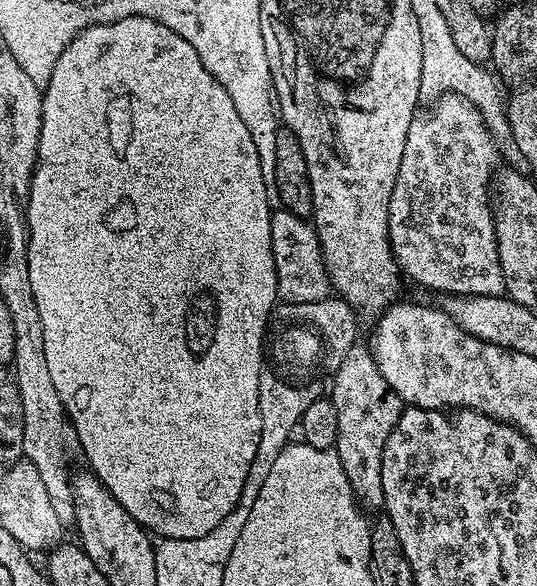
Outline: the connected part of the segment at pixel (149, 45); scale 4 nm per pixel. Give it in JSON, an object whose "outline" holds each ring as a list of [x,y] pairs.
{"outline":[[[127,17],[127,18],[126,18],[126,19],[118,19],[118,20],[117,20],[117,21],[115,21],[115,22],[114,22],[114,23],[106,23],[106,24],[105,24],[105,25],[92,25],[92,26],[90,26],[90,28],[89,28],[89,29],[83,29],[83,30],[82,30],[82,31],[81,31],[81,32],[80,32],[80,33],[79,33],[79,34],[78,34],[78,36],[77,36],[77,37],[76,37],[76,38],[74,38],[74,39],[73,39],[73,41],[72,41],[72,42],[70,42],[70,43],[69,43],[69,45],[68,45],[68,46],[67,46],[67,47],[65,47],[65,48],[64,48],[64,50],[63,50],[63,51],[62,51],[62,55],[58,55],[58,63],[54,63],[54,71],[53,71],[53,72],[52,72],[52,74],[51,74],[51,75],[50,75],[50,83],[49,83],[49,84],[48,84],[48,85],[47,85],[47,87],[46,87],[46,88],[45,88],[45,89],[43,89],[43,90],[42,90],[42,125],[41,125],[41,127],[40,127],[40,138],[39,138],[39,139],[38,139],[38,151],[37,151],[37,152],[36,152],[36,167],[35,167],[35,169],[33,169],[33,170],[32,170],[32,182],[31,182],[31,183],[30,183],[30,195],[29,195],[29,196],[28,196],[28,204],[27,204],[27,206],[28,206],[28,274],[29,274],[29,275],[30,275],[30,289],[31,289],[31,290],[32,290],[32,291],[34,291],[34,303],[35,303],[35,304],[36,304],[36,306],[37,306],[37,307],[38,307],[38,319],[39,319],[39,320],[40,320],[40,323],[41,323],[41,325],[42,325],[42,347],[43,347],[43,348],[44,348],[44,350],[45,350],[45,351],[46,351],[46,359],[45,359],[45,360],[44,360],[44,364],[45,364],[45,365],[46,365],[46,367],[50,367],[50,383],[54,383],[54,391],[58,391],[58,395],[59,395],[59,396],[60,396],[60,398],[61,398],[61,399],[62,399],[62,403],[63,403],[63,404],[64,404],[64,409],[65,409],[65,410],[66,410],[66,412],[68,412],[68,420],[69,420],[69,421],[71,421],[71,423],[72,423],[72,430],[73,430],[73,431],[74,431],[74,432],[76,432],[76,439],[77,439],[77,442],[78,442],[78,449],[81,449],[81,451],[82,451],[82,452],[84,452],[84,457],[85,457],[85,459],[86,459],[86,460],[88,460],[88,465],[87,465],[87,468],[88,468],[88,469],[89,469],[89,470],[91,470],[91,472],[93,472],[93,473],[95,473],[95,474],[96,474],[96,477],[97,477],[97,479],[98,479],[98,480],[99,480],[99,481],[100,481],[100,482],[101,482],[101,483],[102,483],[102,484],[104,484],[104,486],[106,486],[106,487],[107,487],[107,488],[108,488],[108,490],[109,490],[109,491],[110,491],[110,495],[114,495],[114,499],[118,499],[118,503],[122,503],[122,507],[126,507],[126,511],[127,511],[127,512],[128,512],[128,513],[129,513],[129,514],[130,514],[130,515],[131,515],[131,516],[132,516],[132,518],[133,518],[133,519],[134,519],[134,520],[136,520],[136,522],[138,522],[138,524],[140,524],[140,526],[141,526],[141,527],[143,527],[143,528],[144,528],[144,529],[147,529],[147,530],[148,530],[148,532],[149,532],[149,534],[152,534],[152,535],[155,535],[155,536],[156,536],[156,537],[157,537],[157,538],[160,538],[160,539],[163,539],[163,538],[166,538],[166,537],[169,537],[169,538],[170,538],[170,539],[190,539],[190,540],[191,540],[191,541],[193,541],[193,540],[194,540],[194,539],[202,539],[202,535],[206,535],[206,531],[214,531],[214,527],[218,527],[218,523],[222,523],[222,519],[226,519],[226,515],[230,515],[230,511],[234,511],[234,507],[235,507],[235,506],[236,506],[236,504],[237,504],[237,503],[238,503],[238,499],[239,499],[239,498],[240,498],[240,496],[241,496],[241,495],[242,495],[242,487],[243,487],[243,486],[244,486],[244,484],[245,484],[245,483],[246,483],[246,475],[247,475],[247,474],[248,474],[248,472],[249,472],[249,471],[250,471],[250,463],[254,463],[254,454],[256,454],[256,453],[257,453],[257,452],[258,452],[258,439],[262,439],[262,415],[261,415],[261,414],[260,414],[260,412],[259,412],[259,411],[258,411],[258,383],[259,383],[259,382],[260,382],[260,364],[262,364],[262,363],[263,363],[263,361],[264,361],[264,331],[265,331],[265,329],[267,329],[267,328],[268,328],[268,322],[269,322],[269,320],[270,320],[270,318],[271,318],[271,317],[272,317],[272,316],[273,316],[273,313],[274,313],[274,310],[275,310],[275,309],[276,309],[276,308],[277,308],[277,305],[278,305],[278,298],[277,298],[277,295],[276,295],[276,268],[275,268],[275,267],[274,267],[274,255],[273,255],[273,254],[272,254],[272,244],[271,244],[271,243],[270,243],[270,219],[271,219],[271,218],[272,218],[272,215],[273,215],[273,212],[274,212],[274,209],[273,209],[273,206],[271,206],[271,205],[269,205],[269,203],[268,203],[268,200],[267,200],[267,199],[266,199],[266,183],[262,183],[262,167],[261,167],[261,166],[260,166],[260,164],[259,164],[259,163],[258,163],[258,147],[254,147],[254,139],[250,139],[250,131],[246,131],[246,123],[245,123],[245,122],[244,122],[244,115],[243,115],[243,113],[240,113],[240,112],[239,112],[239,111],[238,111],[238,107],[237,107],[237,106],[236,106],[236,105],[235,105],[235,104],[234,104],[234,103],[233,103],[233,101],[232,101],[232,100],[231,100],[231,99],[230,99],[230,95],[226,95],[226,87],[222,87],[222,83],[218,83],[218,79],[214,79],[214,75],[210,75],[210,71],[206,71],[206,67],[205,67],[205,66],[204,66],[204,64],[203,64],[203,63],[202,63],[202,59],[198,59],[198,51],[194,51],[194,47],[190,47],[190,43],[186,43],[186,39],[182,39],[182,35],[174,35],[174,31],[170,31],[170,27],[162,27],[162,23],[158,23],[158,22],[157,22],[157,21],[155,21],[155,20],[154,20],[154,19],[146,19],[146,18],[145,18],[145,17]]]}

